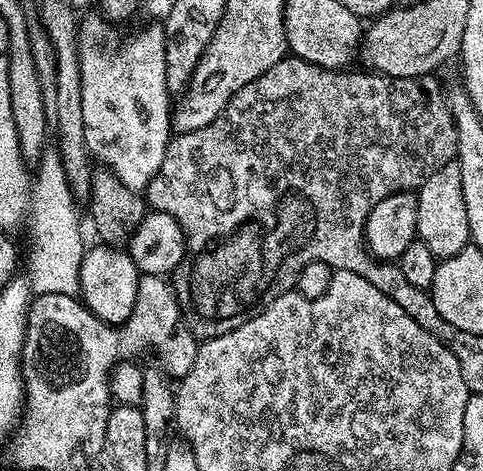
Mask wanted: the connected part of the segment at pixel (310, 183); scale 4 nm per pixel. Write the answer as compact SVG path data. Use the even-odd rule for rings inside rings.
M287 55L282 58L280 63L276 63L268 71L264 71L264 75L260 75L256 79L252 79L252 83L248 83L244 87L240 87L240 91L236 91L236 95L232 95L232 99L228 99L228 103L224 107L224 111L214 113L212 123L208 123L208 127L200 127L191 133L178 133L166 146L166 154L164 155L164 163L160 163L160 169L156 171L150 184L144 190L145 204L151 210L159 213L167 213L172 215L180 223L182 234L186 237L186 253L182 257L182 262L174 268L172 274L172 284L174 286L174 294L178 300L178 306L182 312L184 323L189 329L200 331L200 323L204 325L204 319L200 319L200 307L196 305L196 287L198 283L206 289L215 289L216 291L234 291L240 284L236 279L236 275L228 275L228 265L238 265L236 259L236 245L238 245L238 237L242 235L242 231L238 229L238 225L242 223L244 217L248 217L250 213L258 215L258 217L268 217L270 209L274 205L274 199L280 191L286 191L288 185L296 187L296 189L304 189L314 201L322 201L322 173L318 175L318 169L314 171L312 167L324 167L324 165L338 165L344 173L348 173L354 181L354 193L350 195L340 195L340 201L346 203L344 207L344 231L324 231L324 237L320 239L320 255L322 258L320 263L326 263L331 266L334 271L343 269L344 271L358 271L363 267L362 264L368 261L368 253L364 248L364 234L366 231L366 217L370 213L370 208L376 201L384 199L393 193L401 193L403 191L418 191L424 182L433 172L439 170L439 166L446 165L455 160L458 148L456 147L456 127L454 119L450 116L447 98L444 93L438 90L438 85L433 80L433 76L427 75L421 77L383 77L381 73L373 71L361 71L362 73L350 73L351 71L335 71L333 69L318 69L312 63L308 63L304 59L293 55Z

